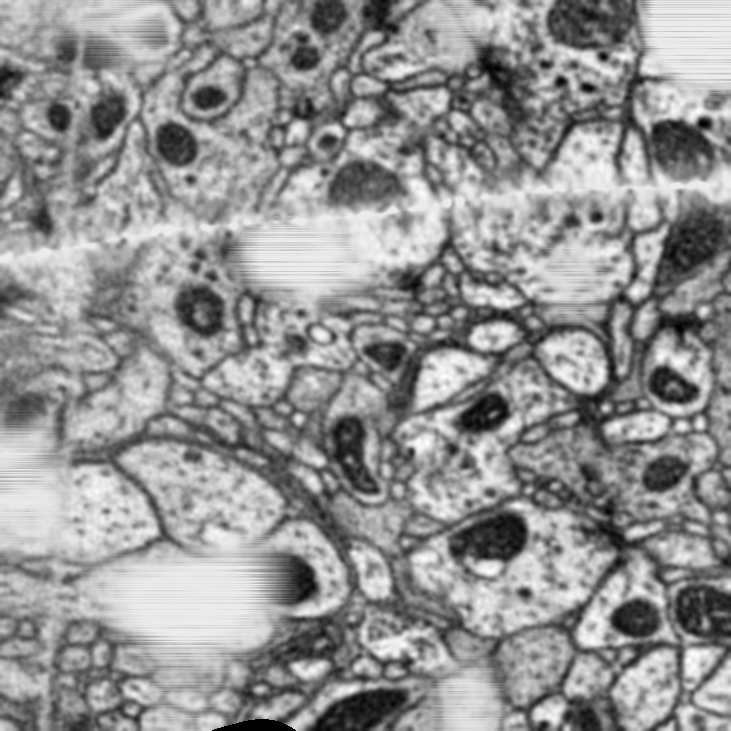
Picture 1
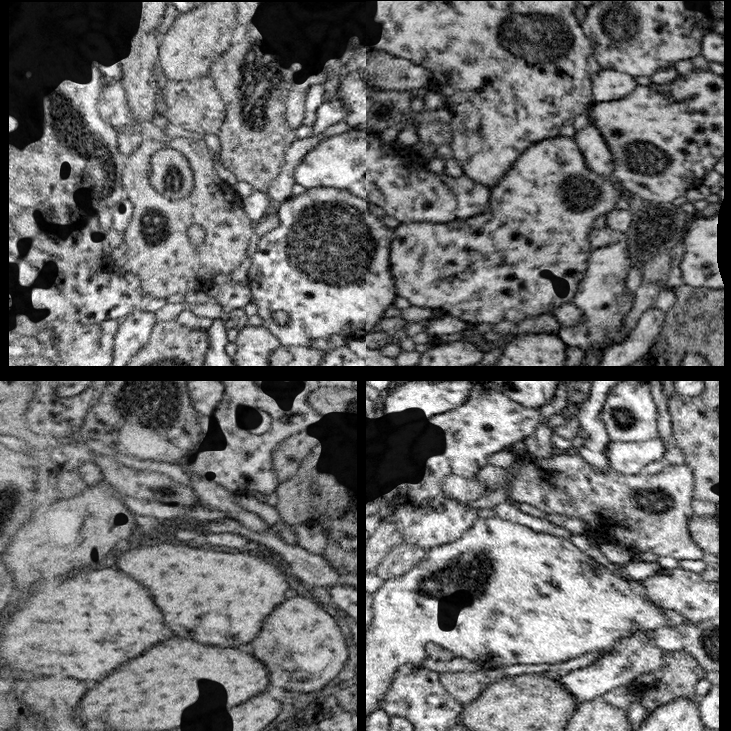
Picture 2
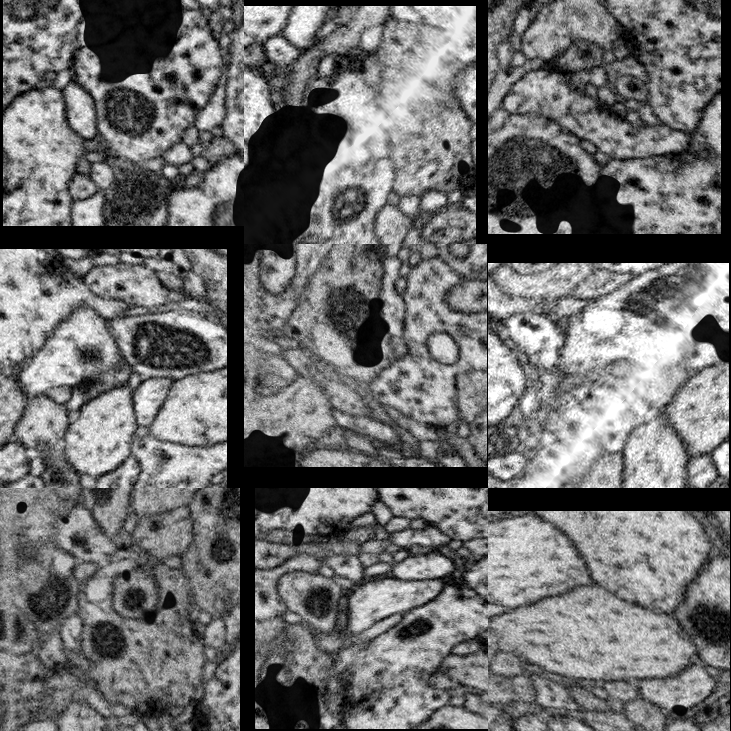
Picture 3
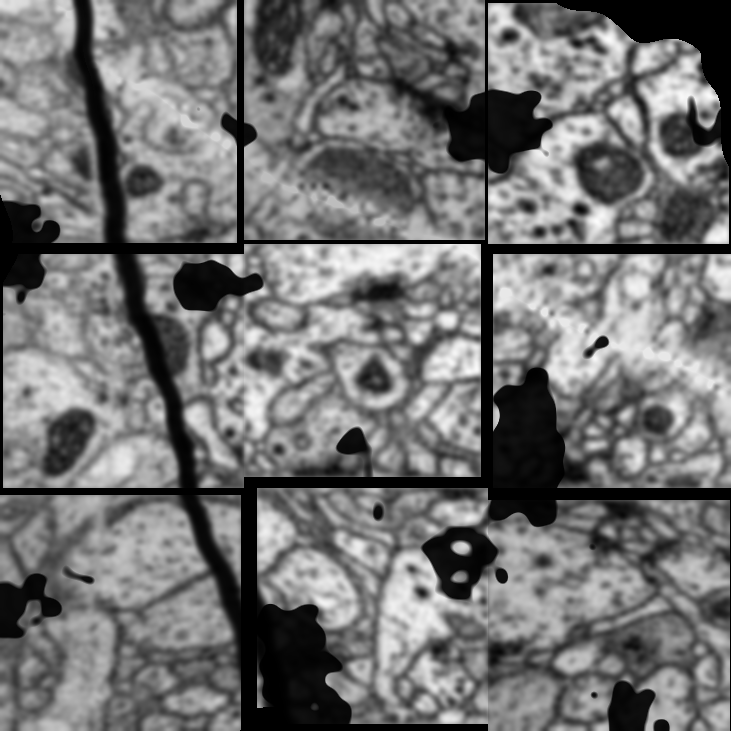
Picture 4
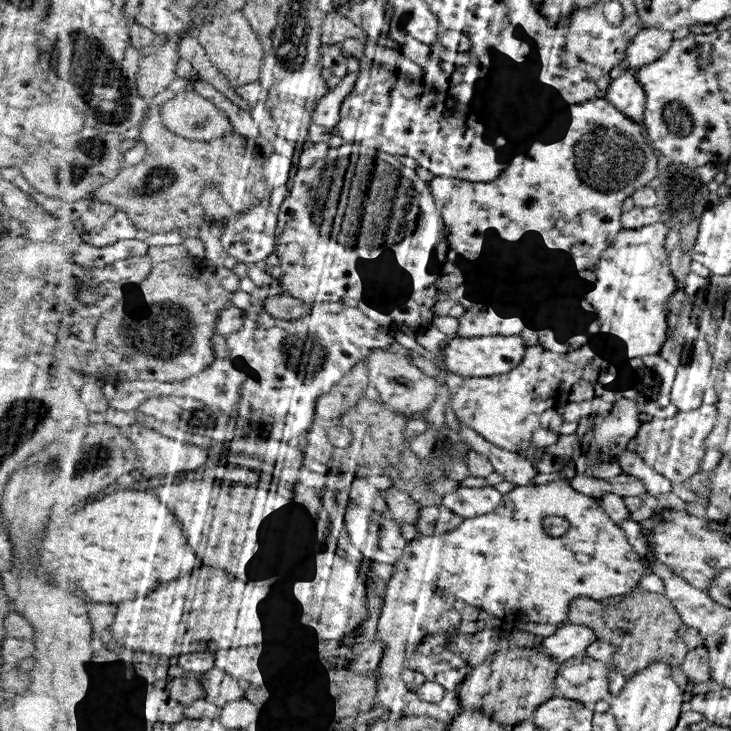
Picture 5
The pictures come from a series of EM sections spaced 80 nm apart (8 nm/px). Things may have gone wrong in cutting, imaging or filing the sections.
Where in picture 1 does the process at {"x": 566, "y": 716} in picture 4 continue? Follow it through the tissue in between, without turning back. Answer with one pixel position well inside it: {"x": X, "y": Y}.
{"x": 590, "y": 676}

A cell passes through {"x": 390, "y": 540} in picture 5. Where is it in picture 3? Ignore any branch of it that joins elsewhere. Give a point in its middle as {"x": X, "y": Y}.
{"x": 545, "y": 345}

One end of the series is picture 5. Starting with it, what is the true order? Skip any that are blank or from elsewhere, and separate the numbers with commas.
5, 4, 2, 3, 1

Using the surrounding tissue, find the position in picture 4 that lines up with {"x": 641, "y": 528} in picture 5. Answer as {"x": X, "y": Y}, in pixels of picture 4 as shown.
{"x": 644, "y": 557}

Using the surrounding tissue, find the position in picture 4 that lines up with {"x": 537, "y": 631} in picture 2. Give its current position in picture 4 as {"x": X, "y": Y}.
{"x": 541, "y": 617}

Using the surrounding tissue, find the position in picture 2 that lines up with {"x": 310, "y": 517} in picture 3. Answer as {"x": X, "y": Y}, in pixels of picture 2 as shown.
{"x": 343, "y": 319}

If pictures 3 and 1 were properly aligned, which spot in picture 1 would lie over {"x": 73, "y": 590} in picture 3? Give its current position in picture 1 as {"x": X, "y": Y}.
{"x": 141, "y": 89}

